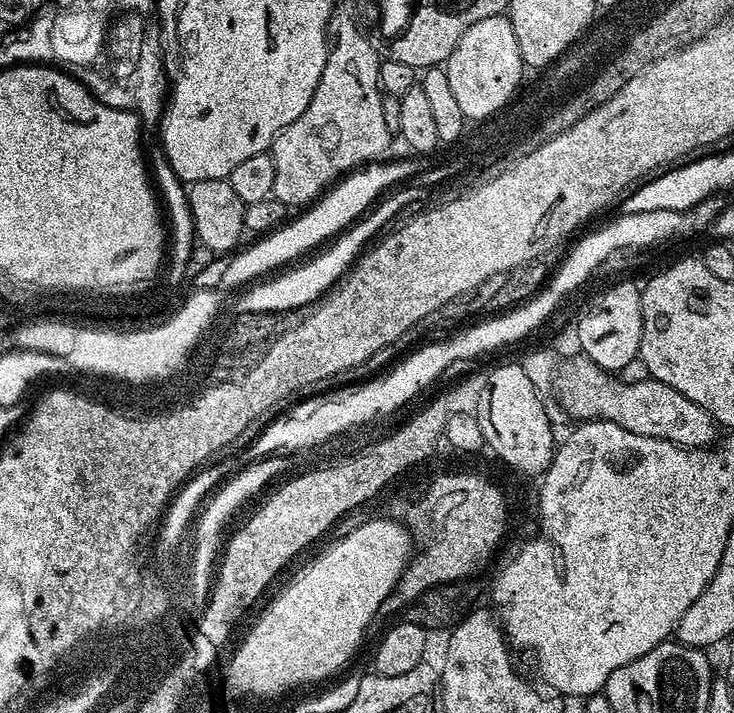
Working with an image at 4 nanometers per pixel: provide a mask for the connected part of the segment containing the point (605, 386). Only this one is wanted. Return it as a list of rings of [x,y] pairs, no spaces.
[[[583,354],[575,355],[557,367],[554,379],[554,391],[556,390],[560,398],[561,406],[573,416],[573,421],[609,420],[622,426],[622,430],[630,430],[630,434],[642,434],[646,438],[662,438],[666,442],[681,444],[684,448],[706,448],[717,443],[718,425],[715,418],[706,414],[706,410],[702,410],[698,402],[690,402],[686,394],[678,394],[674,386],[666,386],[653,379],[626,384],[622,379],[608,373],[605,368],[597,366],[590,357]]]

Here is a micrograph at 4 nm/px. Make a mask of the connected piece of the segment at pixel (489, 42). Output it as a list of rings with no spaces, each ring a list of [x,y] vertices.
[[[507,15],[482,18],[482,22],[474,22],[462,38],[458,38],[458,46],[454,46],[454,54],[446,61],[446,71],[450,78],[450,90],[458,107],[462,109],[465,121],[484,120],[495,114],[499,108],[509,107],[512,95],[520,84],[520,75],[526,72],[526,65],[518,50],[518,38],[514,38],[514,26]]]

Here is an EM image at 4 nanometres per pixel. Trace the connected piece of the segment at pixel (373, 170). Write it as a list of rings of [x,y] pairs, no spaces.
[[[396,160],[393,164],[373,162],[353,171],[351,174],[345,175],[335,187],[325,191],[311,207],[301,211],[304,213],[293,224],[291,222],[285,223],[283,226],[267,233],[263,238],[257,239],[260,241],[253,248],[246,249],[241,256],[233,255],[231,257],[233,260],[224,268],[223,287],[226,288],[232,284],[232,281],[237,281],[238,278],[245,278],[246,270],[262,270],[277,261],[284,260],[285,257],[293,256],[293,253],[299,254],[301,249],[307,248],[315,240],[324,244],[329,236],[332,238],[337,235],[337,224],[351,225],[357,218],[363,217],[389,189],[396,186],[391,186],[391,184],[406,179],[408,175],[409,179],[413,172],[414,167],[412,168],[410,161]]]

